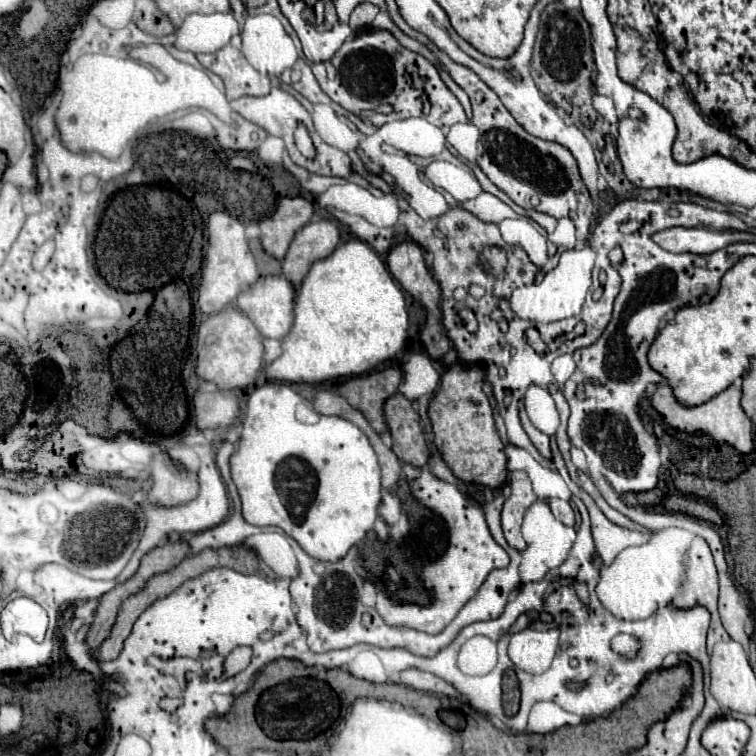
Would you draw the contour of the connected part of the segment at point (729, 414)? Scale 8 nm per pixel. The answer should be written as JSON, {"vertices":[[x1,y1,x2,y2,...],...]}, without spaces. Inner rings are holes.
{"vertices":[[660,385,654,391,654,395,650,397,650,403,664,417,664,421,670,427,674,427,678,431,684,431,684,433,692,433,692,435,708,435,716,443,728,443,740,453,750,453,754,449,752,421,740,407,740,395,742,395,742,391,736,385,730,385,728,389,724,389,714,399,706,401,700,407,684,407,676,401,676,397,674,397,674,393,668,385]]}

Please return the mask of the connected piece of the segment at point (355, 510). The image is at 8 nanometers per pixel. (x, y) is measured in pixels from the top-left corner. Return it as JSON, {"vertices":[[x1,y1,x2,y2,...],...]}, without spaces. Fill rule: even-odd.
{"vertices":[[268,383,268,385,256,387,256,391,252,391,252,395,248,399,248,407,246,407,246,417,244,417,244,423,242,423,242,437,240,437,236,453,230,459,232,479,238,487,238,493,240,493,240,499,242,499,242,513,244,513,244,519,248,523,258,525,258,527,268,527,268,525,280,527,284,533,288,533,292,539,296,539,298,545,310,557,320,559,320,561,340,561,348,553,348,549,352,545,356,545,358,541,362,541,368,535,368,531,372,531,372,527,374,527,374,521,378,517,380,491,382,491,382,487,380,487,380,465,378,465,376,453,374,453,368,437,354,423,350,423,346,419,340,419,340,417,326,417,326,415,320,415,318,421,312,423,312,425,298,421,296,407,304,405,304,403,306,403,306,399,300,393,296,393,288,383]]}

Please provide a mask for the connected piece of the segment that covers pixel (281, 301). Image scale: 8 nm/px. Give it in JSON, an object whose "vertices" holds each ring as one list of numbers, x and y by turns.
{"vertices":[[284,275,280,277,264,277,258,283,254,283,250,289,246,289,244,293,238,295,236,299,236,307,240,311,244,311,244,315,248,315,248,319,252,319,252,323,256,323,256,329,262,333,264,339,284,339,286,333,292,327,292,309,294,309,294,287,292,283,288,283,288,279,284,279]]}

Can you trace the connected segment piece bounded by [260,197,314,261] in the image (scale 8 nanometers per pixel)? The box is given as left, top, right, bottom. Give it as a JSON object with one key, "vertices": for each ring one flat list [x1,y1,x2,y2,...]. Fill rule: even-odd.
{"vertices":[[302,197,280,199,276,213,260,221,260,231,262,231,260,241,264,251,274,259,282,261,296,231,312,219,312,213,314,213,312,203]]}

